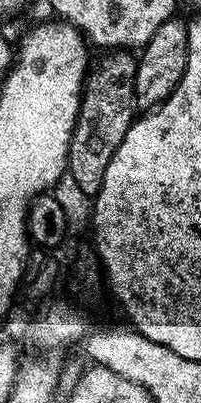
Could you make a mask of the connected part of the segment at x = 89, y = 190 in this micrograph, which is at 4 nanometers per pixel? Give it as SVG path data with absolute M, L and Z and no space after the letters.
M108 51L103 54L100 62L91 66L84 86L84 95L80 99L80 110L74 127L74 135L70 139L70 151L68 152L67 176L88 196L95 198L96 192L102 187L102 179L106 179L106 167L110 167L110 159L114 159L114 151L118 151L118 143L126 135L126 131L137 116L136 92L136 62L137 58L128 51Z

